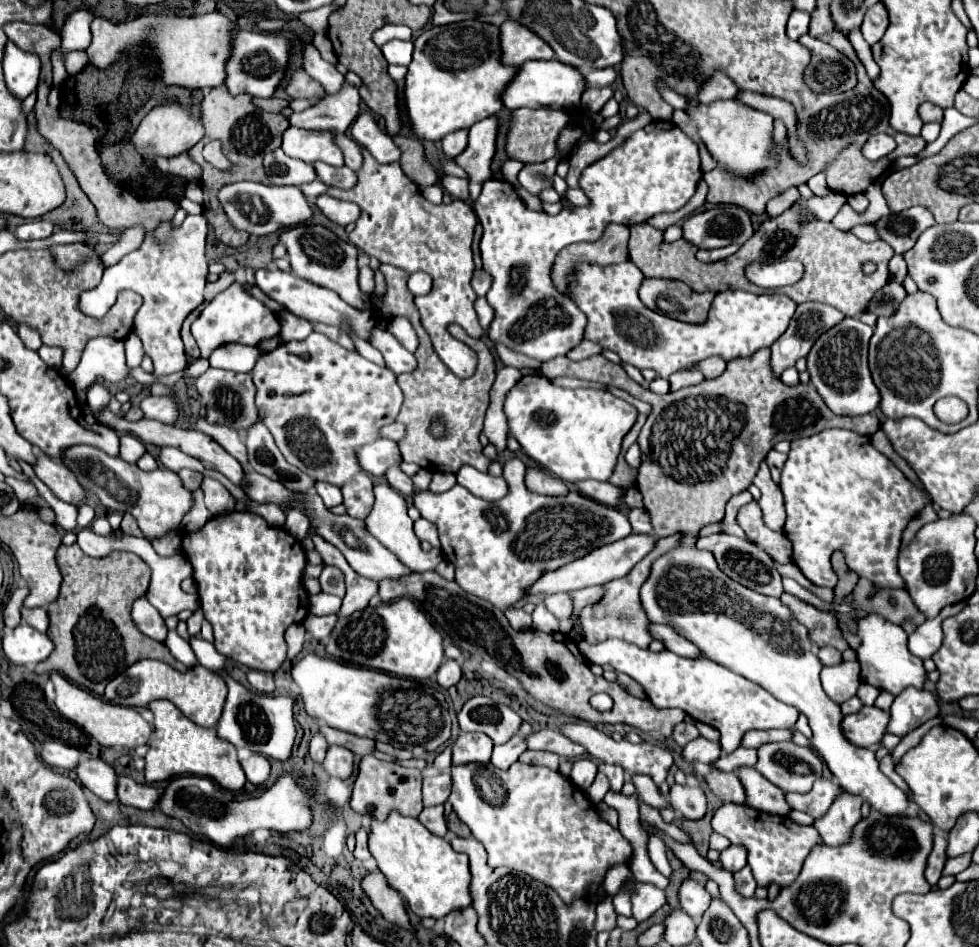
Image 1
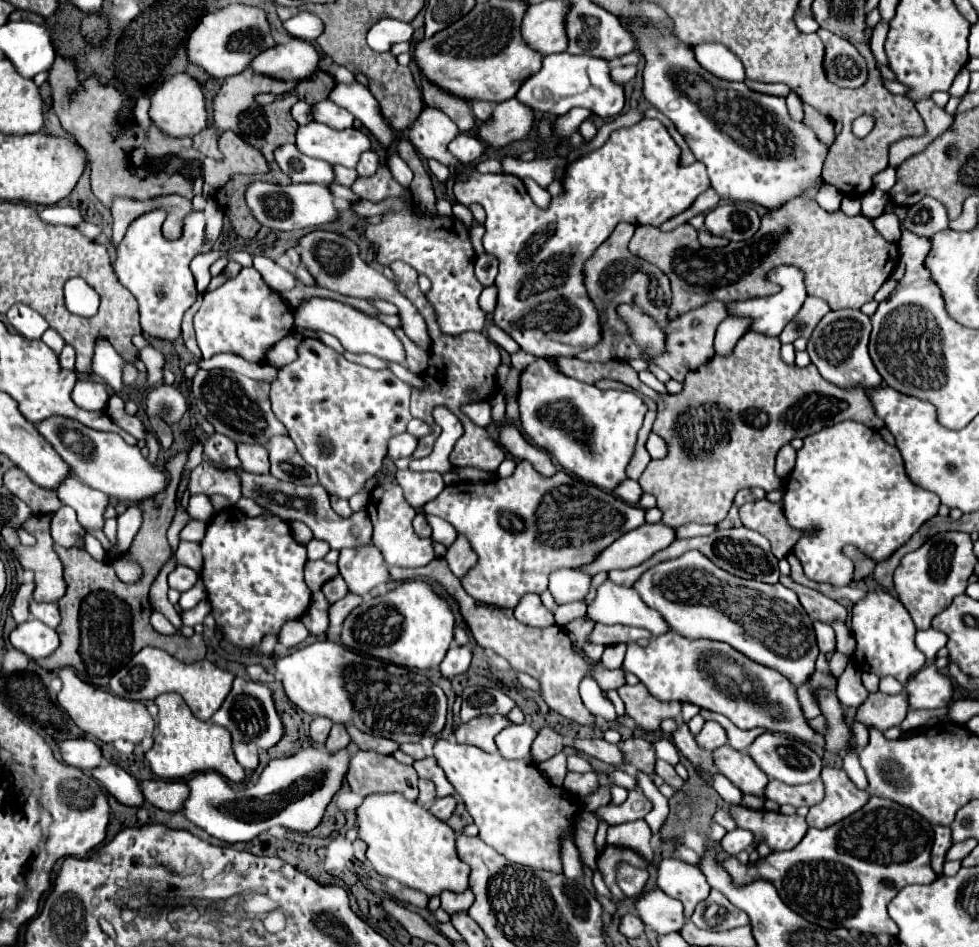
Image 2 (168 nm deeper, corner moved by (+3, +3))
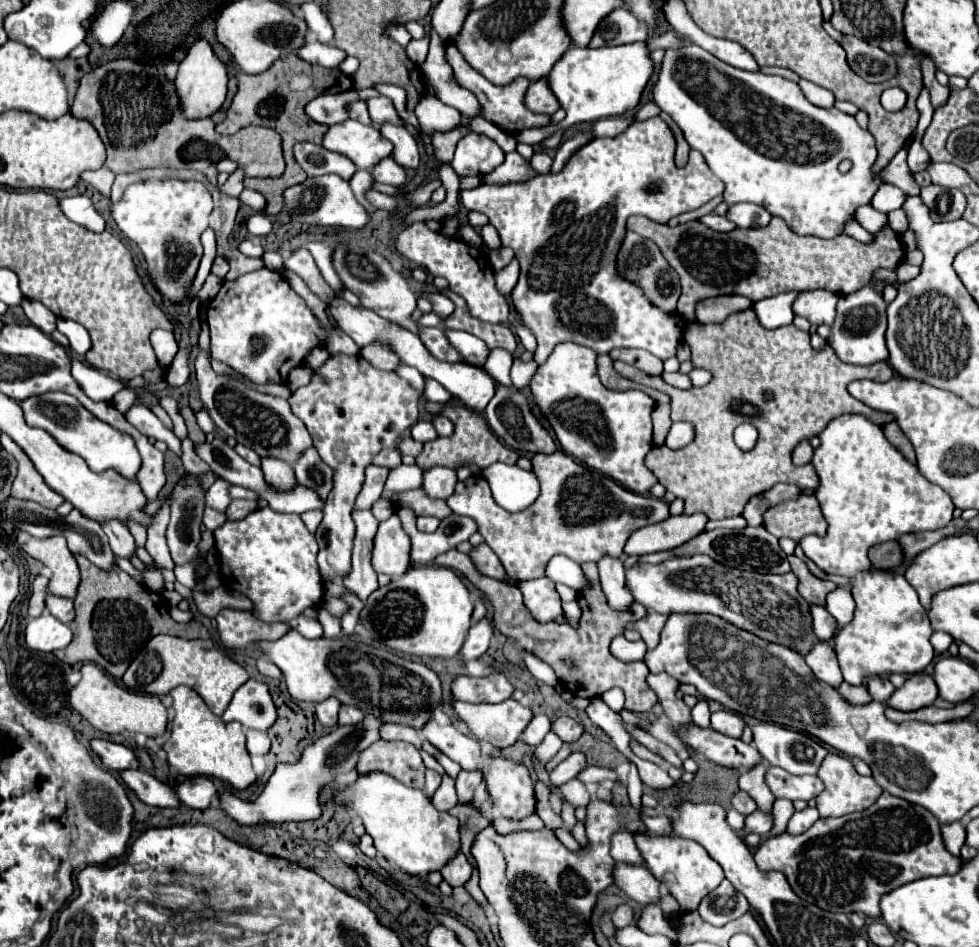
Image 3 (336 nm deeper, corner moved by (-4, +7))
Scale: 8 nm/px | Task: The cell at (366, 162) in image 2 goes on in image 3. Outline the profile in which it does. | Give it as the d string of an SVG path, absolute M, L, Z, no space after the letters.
M392 156L382 158L382 160L372 168L372 176L374 176L376 182L390 184L390 186L398 186L398 188L406 182L406 172L404 172L404 168L402 168Z

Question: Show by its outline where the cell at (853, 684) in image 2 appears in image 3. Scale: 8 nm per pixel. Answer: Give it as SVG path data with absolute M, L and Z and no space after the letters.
M874 676L874 678L868 678L866 682L866 688L872 696L872 700L876 702L886 702L886 698L890 698L890 694L894 692L894 686L890 684L890 680L886 676Z

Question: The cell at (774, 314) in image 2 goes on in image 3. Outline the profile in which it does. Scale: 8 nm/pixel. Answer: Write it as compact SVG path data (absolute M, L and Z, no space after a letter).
M802 290L792 302L792 312L794 316L806 318L812 326L830 324L838 298L838 294L832 294L828 290Z

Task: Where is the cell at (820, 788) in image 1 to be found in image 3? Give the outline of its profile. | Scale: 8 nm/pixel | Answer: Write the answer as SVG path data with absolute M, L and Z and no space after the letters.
M768 768L766 782L776 798L780 796L796 796L798 800L814 800L822 790L824 784L818 776L794 776L780 768Z

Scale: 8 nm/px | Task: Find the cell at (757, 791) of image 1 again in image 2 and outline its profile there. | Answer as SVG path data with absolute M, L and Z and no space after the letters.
M729 744L713 750L713 764L719 774L727 776L741 792L763 794L765 784L769 782L767 774L757 768L757 764L739 750L733 750Z

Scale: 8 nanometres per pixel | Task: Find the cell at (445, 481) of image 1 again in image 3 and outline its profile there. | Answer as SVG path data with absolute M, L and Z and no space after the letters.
M434 466L430 470L424 470L422 476L422 490L430 498L448 498L454 492L456 486L456 472L446 466Z

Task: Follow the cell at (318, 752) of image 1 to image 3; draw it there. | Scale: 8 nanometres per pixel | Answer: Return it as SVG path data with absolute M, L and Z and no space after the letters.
M328 698L324 704L316 704L316 718L322 726L332 728L338 724L338 710L340 702L336 698Z

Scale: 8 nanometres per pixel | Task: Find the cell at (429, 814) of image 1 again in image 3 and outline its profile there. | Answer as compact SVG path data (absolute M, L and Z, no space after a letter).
M460 772L456 778L456 794L458 794L458 804L466 804L472 800L474 788L480 784L480 774L472 772Z

